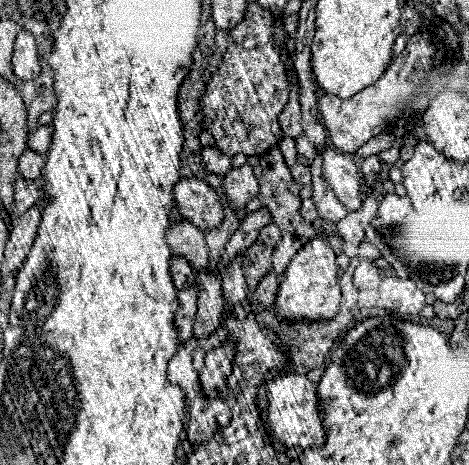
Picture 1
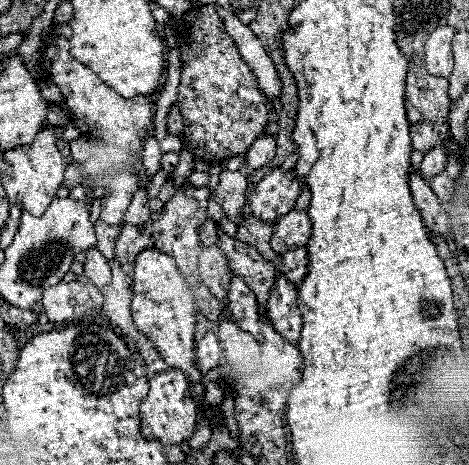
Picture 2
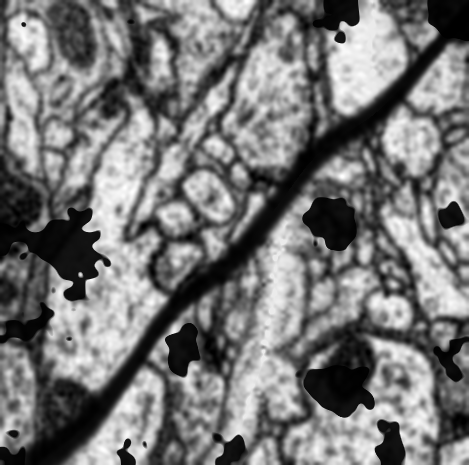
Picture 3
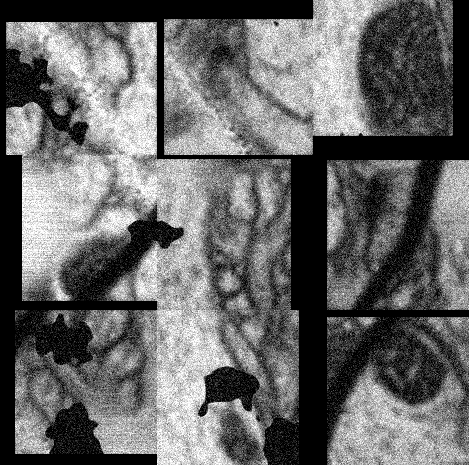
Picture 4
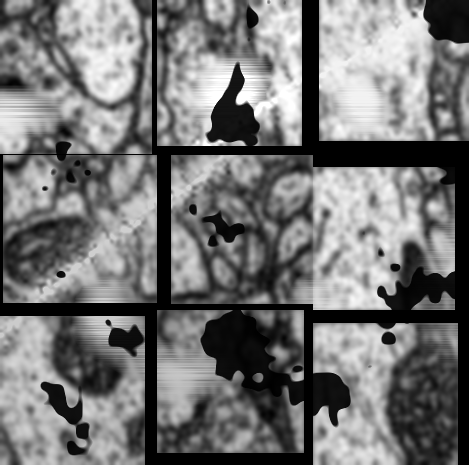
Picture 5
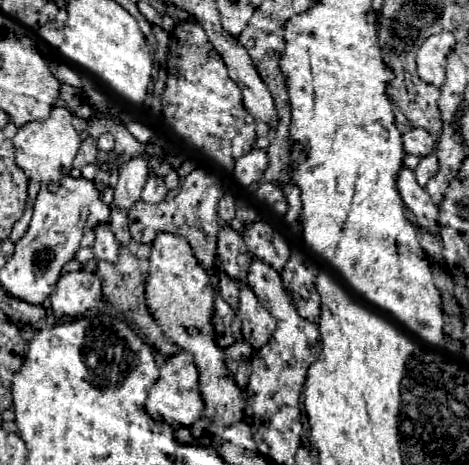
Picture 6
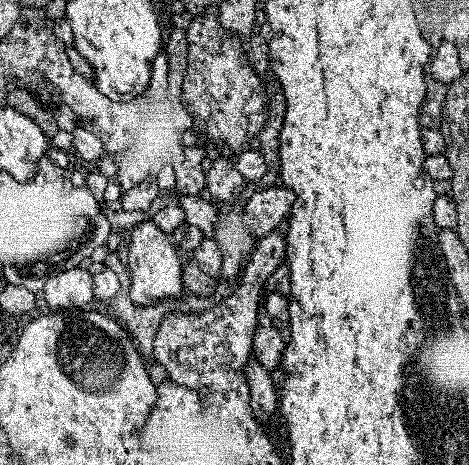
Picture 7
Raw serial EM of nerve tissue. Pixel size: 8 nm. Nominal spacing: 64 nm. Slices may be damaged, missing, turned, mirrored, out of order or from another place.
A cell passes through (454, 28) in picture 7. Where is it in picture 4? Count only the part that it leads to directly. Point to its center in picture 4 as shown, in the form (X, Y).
(271, 193)

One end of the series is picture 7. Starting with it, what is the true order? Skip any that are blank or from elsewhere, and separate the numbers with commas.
7, 5, 1, 4, 2, 6, 3

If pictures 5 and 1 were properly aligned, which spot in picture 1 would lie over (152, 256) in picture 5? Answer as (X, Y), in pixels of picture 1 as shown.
(326, 271)

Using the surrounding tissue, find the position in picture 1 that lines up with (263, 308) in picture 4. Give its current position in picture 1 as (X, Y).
(9, 164)

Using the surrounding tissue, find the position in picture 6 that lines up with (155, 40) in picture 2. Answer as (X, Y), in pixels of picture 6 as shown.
(142, 58)

